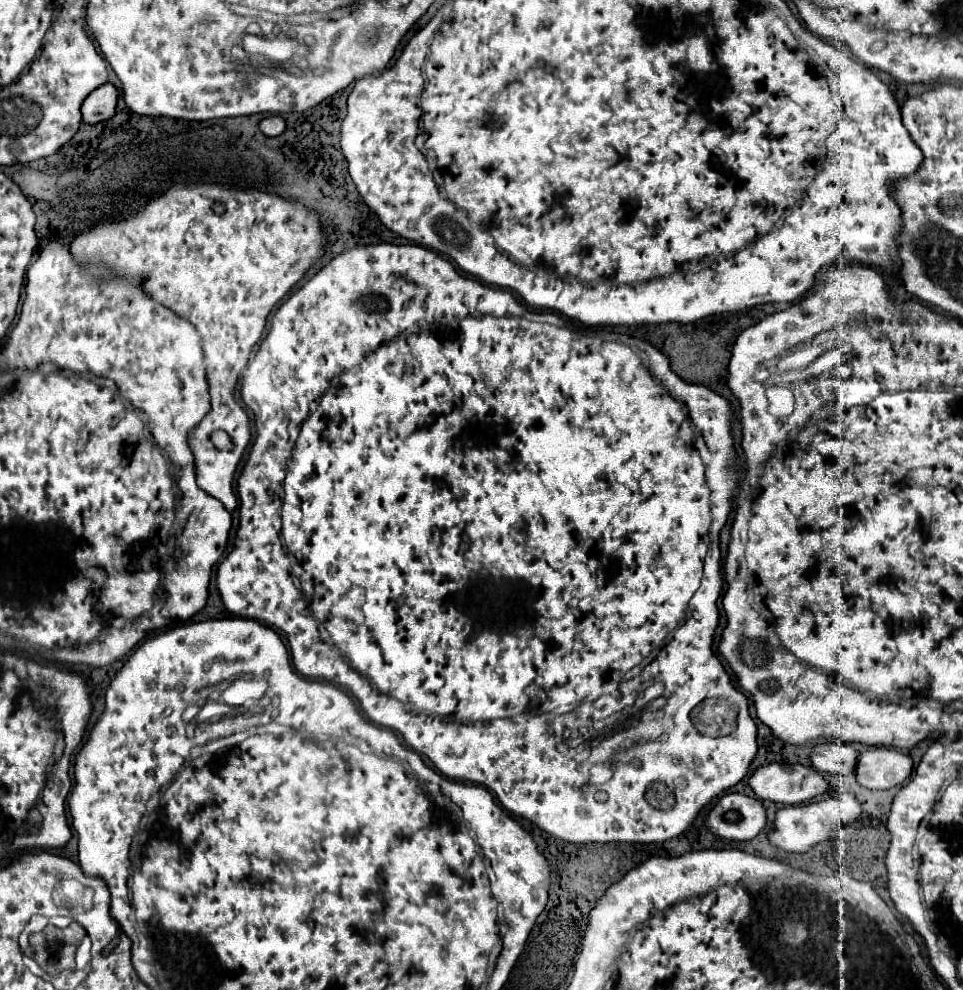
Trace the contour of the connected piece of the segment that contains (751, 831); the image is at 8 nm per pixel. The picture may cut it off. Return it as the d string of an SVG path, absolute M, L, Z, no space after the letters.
M725 794L705 814L705 828L727 840L751 840L767 824L765 808L745 794Z

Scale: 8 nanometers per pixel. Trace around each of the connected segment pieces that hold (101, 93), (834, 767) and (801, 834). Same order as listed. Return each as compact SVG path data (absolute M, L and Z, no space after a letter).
M103 84L95 88L83 102L83 122L97 124L103 120L109 120L115 114L117 106L117 88L113 84Z
M839 742L817 744L809 754L815 770L825 774L839 774L839 776L853 774L855 756L857 750L851 744L839 744Z
M839 794L835 798L819 800L819 802L809 802L809 804L799 804L799 806L785 806L777 810L775 820L773 820L773 830L769 834L771 844L785 852L807 852L811 846L829 840L833 830L841 824L851 824L853 820L861 818L861 804L855 800L853 794Z

